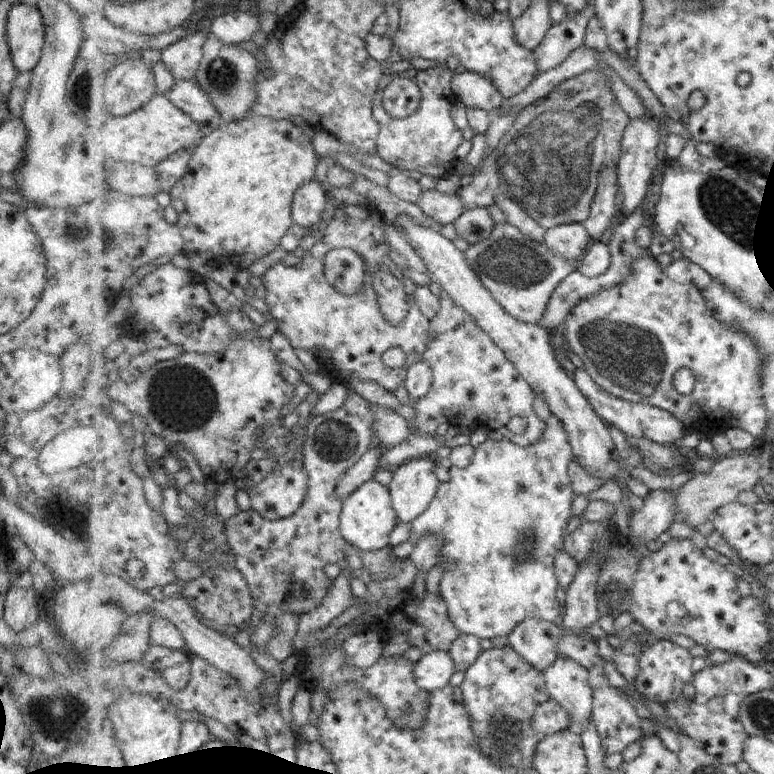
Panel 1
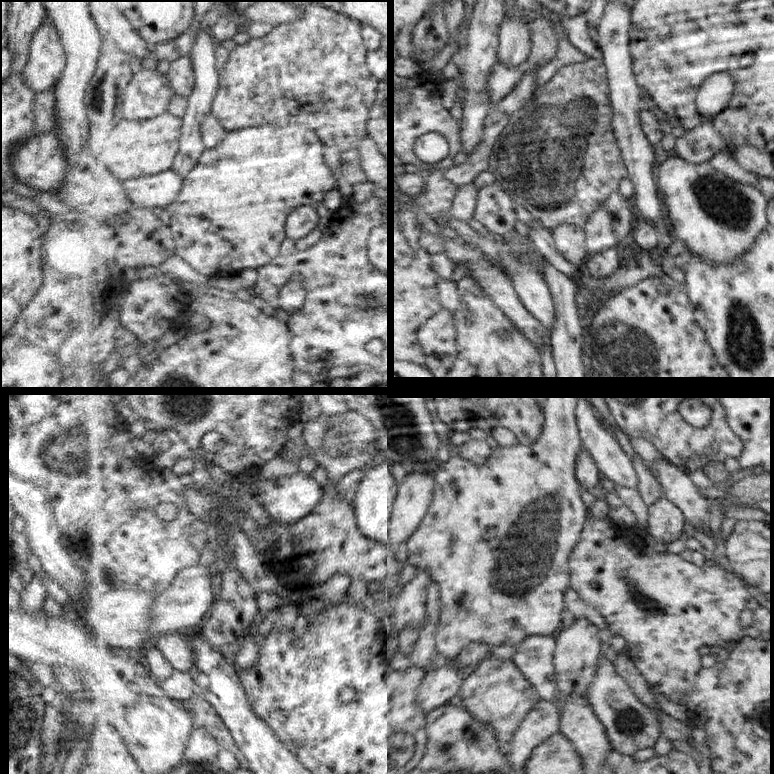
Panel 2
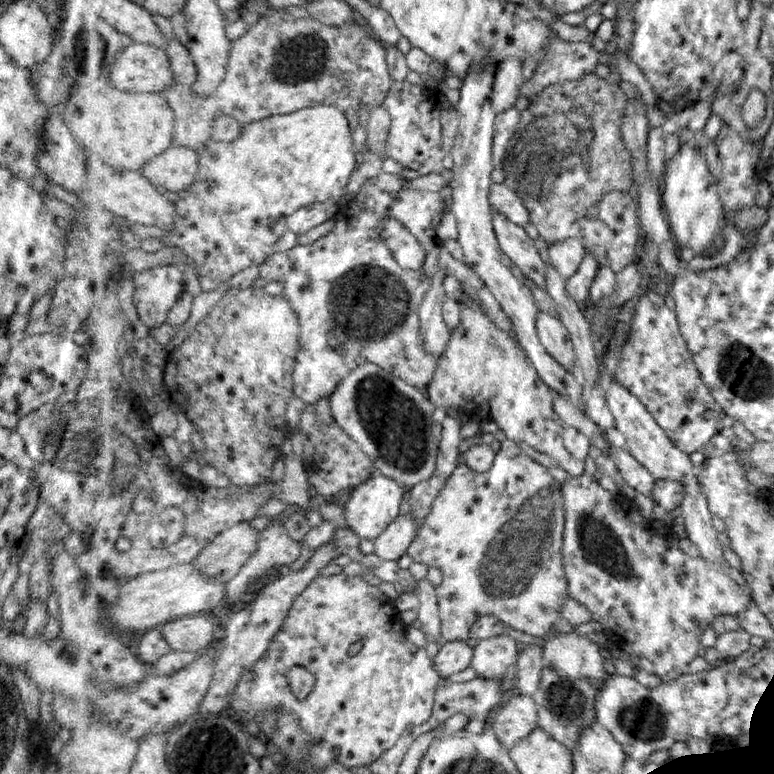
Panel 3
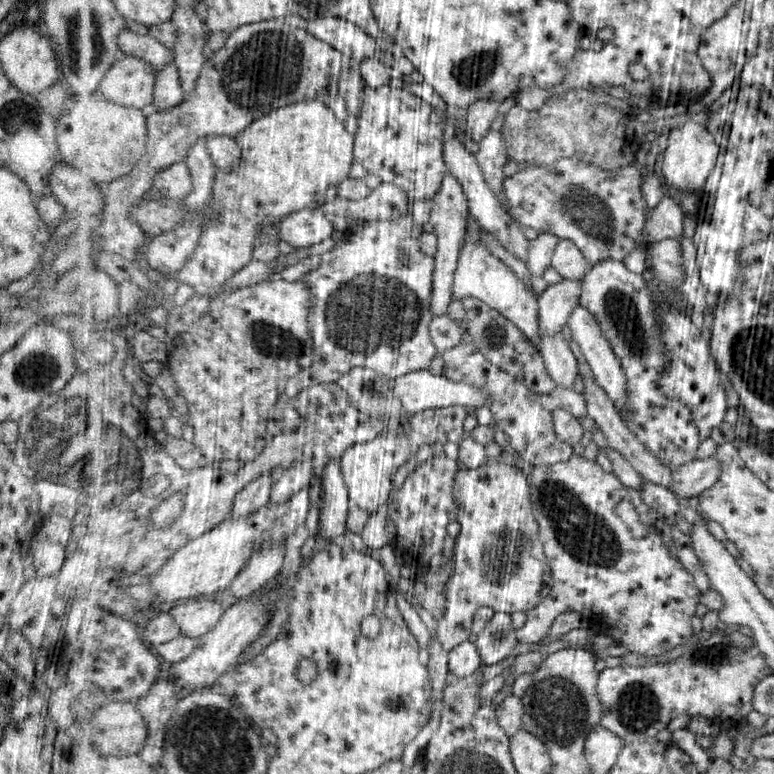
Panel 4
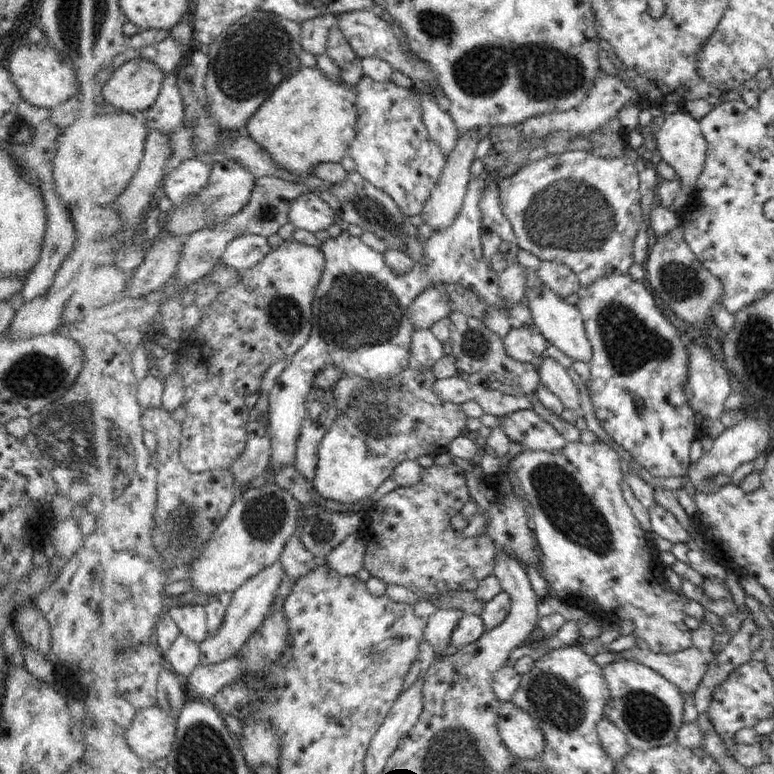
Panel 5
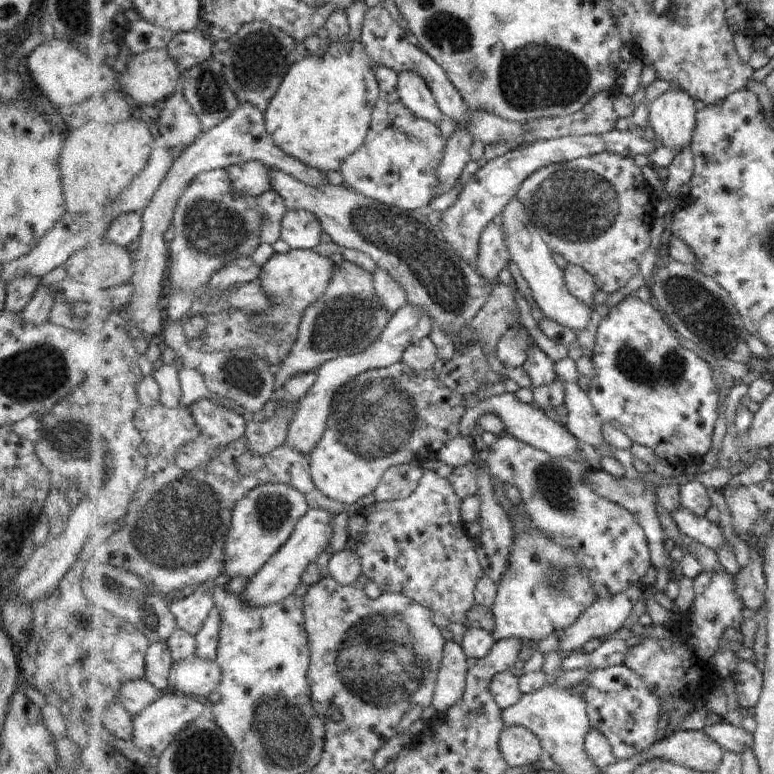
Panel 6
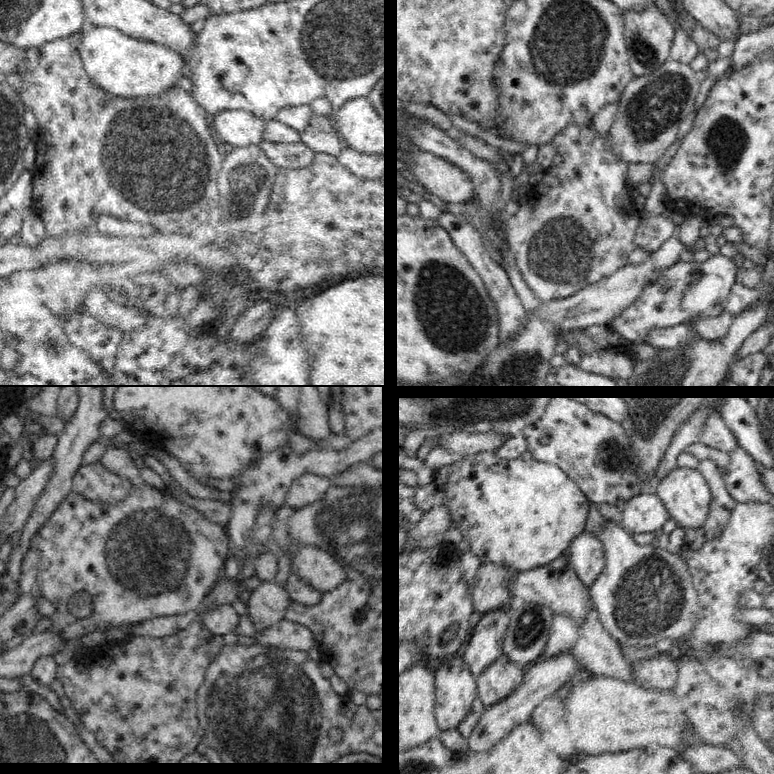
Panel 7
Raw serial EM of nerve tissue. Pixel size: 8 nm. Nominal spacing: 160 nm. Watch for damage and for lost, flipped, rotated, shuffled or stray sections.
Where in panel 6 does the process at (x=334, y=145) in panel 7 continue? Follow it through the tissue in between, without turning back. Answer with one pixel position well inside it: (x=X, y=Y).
(x=195, y=677)

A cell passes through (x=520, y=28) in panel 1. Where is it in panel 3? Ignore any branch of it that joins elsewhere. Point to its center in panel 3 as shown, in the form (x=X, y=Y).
(x=509, y=81)

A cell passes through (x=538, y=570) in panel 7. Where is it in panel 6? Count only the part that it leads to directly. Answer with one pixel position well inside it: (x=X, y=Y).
(x=243, y=138)

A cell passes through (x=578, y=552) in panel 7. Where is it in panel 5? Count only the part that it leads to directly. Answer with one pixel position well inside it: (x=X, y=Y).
(x=229, y=189)

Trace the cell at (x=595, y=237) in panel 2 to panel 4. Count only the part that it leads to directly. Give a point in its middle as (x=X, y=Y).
(x=557, y=304)

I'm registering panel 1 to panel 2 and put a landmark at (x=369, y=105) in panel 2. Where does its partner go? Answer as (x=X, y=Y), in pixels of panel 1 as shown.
(x=374, y=95)

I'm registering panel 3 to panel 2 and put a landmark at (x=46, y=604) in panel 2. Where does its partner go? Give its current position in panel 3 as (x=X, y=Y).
(x=36, y=605)

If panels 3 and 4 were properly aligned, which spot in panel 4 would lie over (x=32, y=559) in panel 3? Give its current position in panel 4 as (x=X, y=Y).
(x=29, y=561)

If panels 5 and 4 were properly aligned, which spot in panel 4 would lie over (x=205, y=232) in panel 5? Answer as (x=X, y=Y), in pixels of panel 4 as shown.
(x=197, y=241)

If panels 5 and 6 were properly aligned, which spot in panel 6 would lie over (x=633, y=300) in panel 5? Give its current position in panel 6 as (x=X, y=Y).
(x=639, y=303)

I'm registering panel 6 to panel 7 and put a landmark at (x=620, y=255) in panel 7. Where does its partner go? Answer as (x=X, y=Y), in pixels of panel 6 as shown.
(x=567, y=259)

